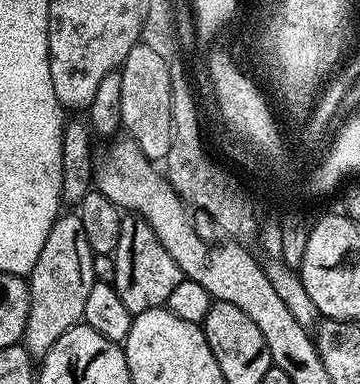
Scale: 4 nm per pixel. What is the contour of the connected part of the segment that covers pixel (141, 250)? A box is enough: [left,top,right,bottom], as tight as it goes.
[112,216,183,316]

